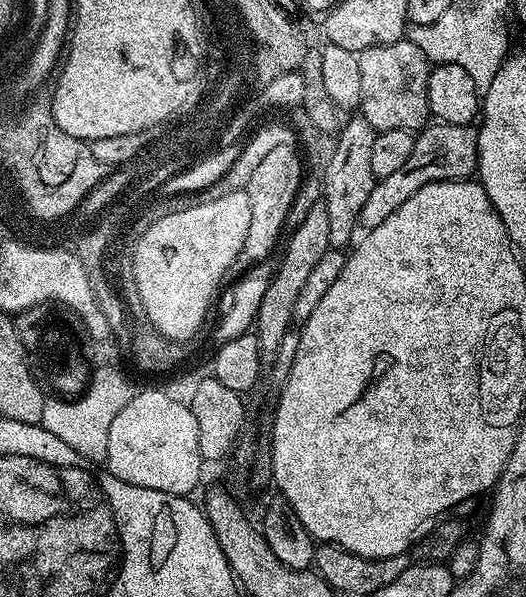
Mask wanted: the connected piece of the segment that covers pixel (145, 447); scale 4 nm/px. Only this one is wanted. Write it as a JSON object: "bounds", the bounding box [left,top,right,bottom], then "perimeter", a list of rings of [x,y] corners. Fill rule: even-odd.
{"bounds":[105,391,205,496],"perimeter":[[[136,391],[132,395],[131,401],[127,403],[121,410],[121,414],[117,414],[117,418],[113,418],[113,426],[109,426],[109,450],[105,467],[108,472],[112,472],[117,478],[121,478],[121,482],[129,482],[133,486],[145,486],[149,490],[161,490],[165,494],[173,494],[174,496],[192,495],[191,491],[199,484],[199,475],[203,472],[205,461],[201,450],[197,446],[197,418],[193,418],[190,407],[186,403],[183,404],[179,400],[174,400],[167,392],[139,392]]]}

